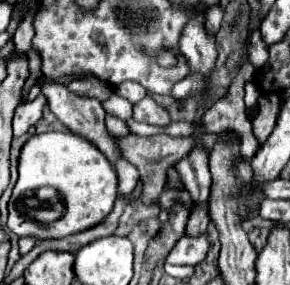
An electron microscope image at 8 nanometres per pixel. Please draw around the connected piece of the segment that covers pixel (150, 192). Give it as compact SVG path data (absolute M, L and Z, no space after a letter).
M130 134L128 138L122 138L118 142L120 142L120 146L124 146L124 158L128 162L132 162L140 172L140 178L142 178L142 196L140 198L142 198L142 202L152 204L152 202L158 202L158 196L164 188L164 178L168 174L168 168L174 166L180 158L188 156L194 146L202 146L204 150L212 152L214 146L218 144L218 134L202 134L198 138L194 138L194 136L190 136L190 138L172 138L172 136L166 136L166 134L144 138L144 136Z

